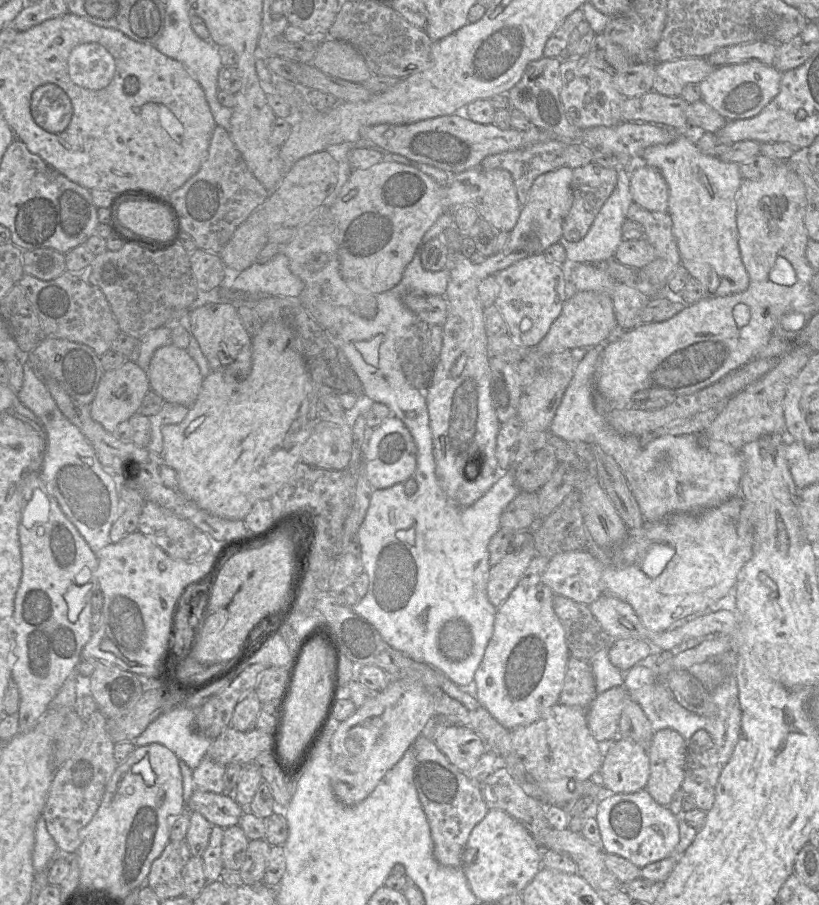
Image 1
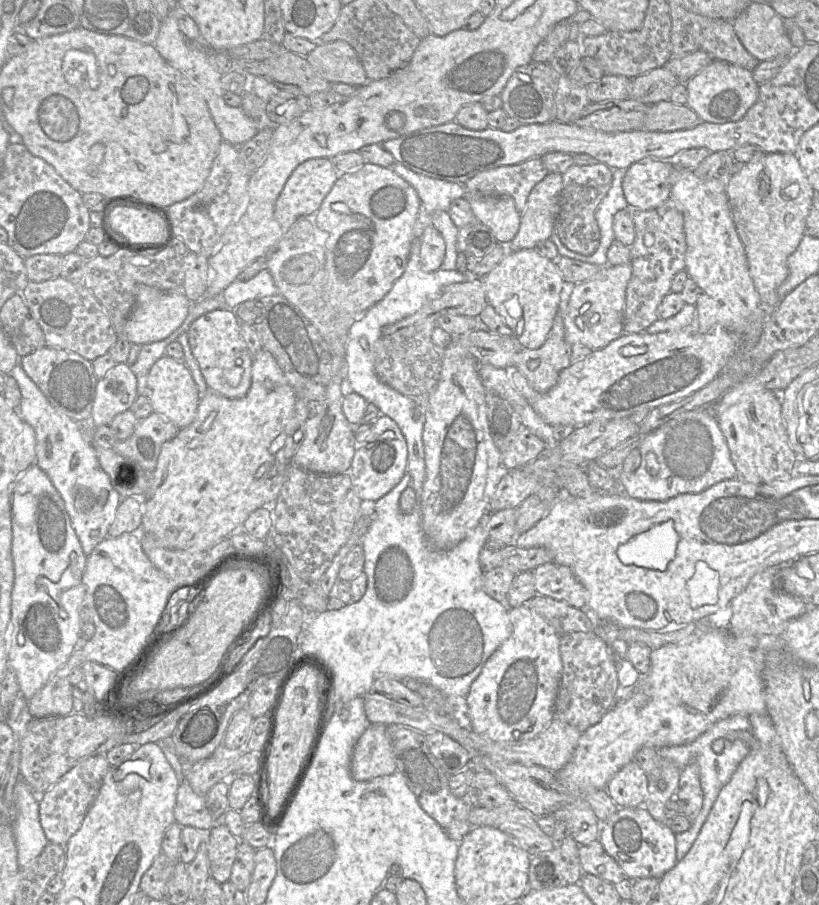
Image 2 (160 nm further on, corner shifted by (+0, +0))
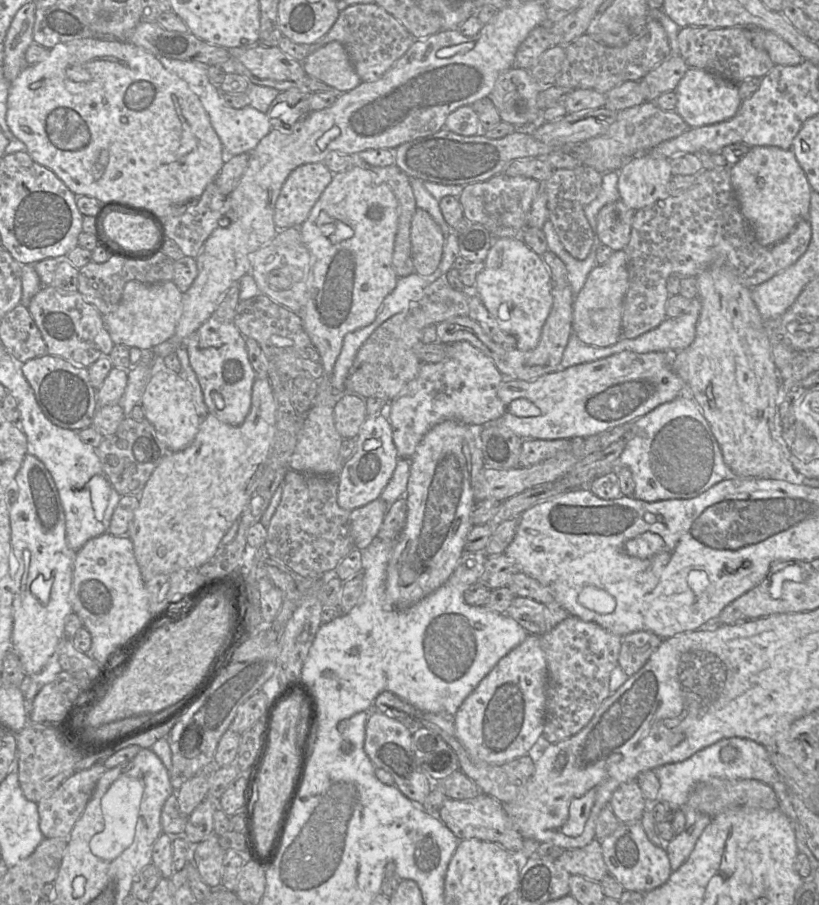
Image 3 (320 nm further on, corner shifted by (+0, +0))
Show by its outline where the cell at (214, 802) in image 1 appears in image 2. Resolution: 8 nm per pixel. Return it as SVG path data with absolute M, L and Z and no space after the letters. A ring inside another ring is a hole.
M186 779L180 782L176 793L174 817L175 822L182 827L192 826L200 830L210 830L217 823L217 820L213 819L206 807L205 795L195 793Z

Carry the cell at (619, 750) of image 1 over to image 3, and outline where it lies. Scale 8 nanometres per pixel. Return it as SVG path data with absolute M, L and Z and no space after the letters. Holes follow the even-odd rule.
M637 780L620 785L612 794L609 807L621 823L641 822L647 800Z

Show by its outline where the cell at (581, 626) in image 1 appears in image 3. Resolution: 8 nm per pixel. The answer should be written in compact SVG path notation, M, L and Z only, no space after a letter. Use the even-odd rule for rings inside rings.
M515 596L505 614L517 621L529 634L542 636L551 629L551 613L547 605L531 598Z

